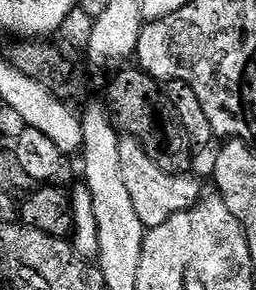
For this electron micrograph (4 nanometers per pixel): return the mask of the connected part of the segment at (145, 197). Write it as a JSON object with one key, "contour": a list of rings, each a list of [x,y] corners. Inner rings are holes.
{"contour":[[[122,135],[118,142],[120,171],[124,174],[124,184],[128,186],[128,195],[132,195],[132,203],[136,207],[136,215],[140,215],[140,223],[144,223],[147,229],[155,229],[160,227],[160,223],[168,223],[172,215],[188,211],[203,200],[202,185],[194,175],[164,171],[146,154],[142,142],[134,137]]]}

